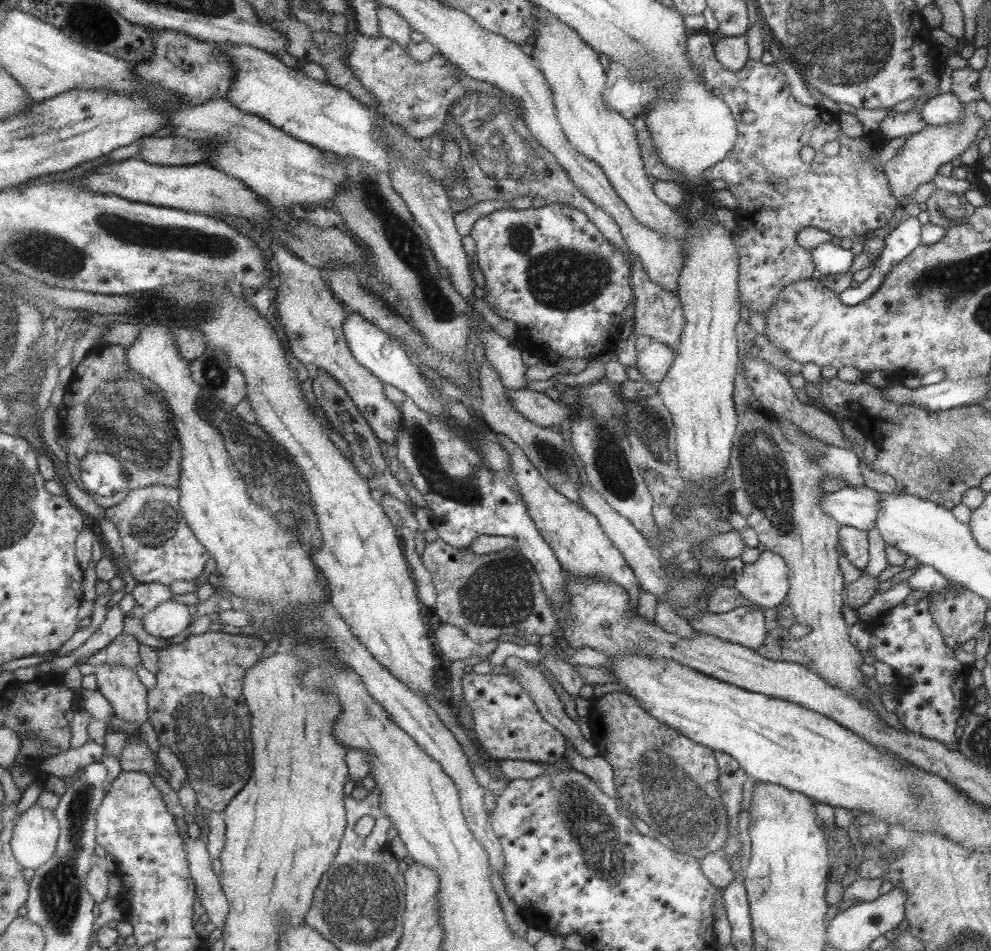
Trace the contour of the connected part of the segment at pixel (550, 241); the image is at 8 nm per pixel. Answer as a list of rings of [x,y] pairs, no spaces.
[[[546,203],[538,208],[531,206],[523,210],[499,209],[477,218],[468,235],[475,241],[477,264],[485,279],[485,285],[480,290],[480,296],[499,318],[511,320],[511,322],[515,323],[517,330],[516,342],[521,344],[523,350],[528,350],[531,354],[540,357],[547,355],[549,352],[555,352],[555,354],[566,359],[580,358],[588,362],[598,359],[601,355],[605,355],[612,350],[611,346],[615,344],[615,340],[619,336],[619,314],[622,313],[621,310],[627,304],[631,302],[633,304],[633,300],[635,300],[631,284],[631,262],[629,262],[629,256],[621,248],[615,248],[613,244],[609,244],[609,241],[605,240],[605,236],[585,216],[585,213],[569,205],[555,203]]]

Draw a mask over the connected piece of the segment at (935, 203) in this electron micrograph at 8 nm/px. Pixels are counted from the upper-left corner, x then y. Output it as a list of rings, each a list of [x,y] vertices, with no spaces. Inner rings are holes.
[[[935,189],[924,203],[928,222],[945,229],[967,222],[974,211],[963,193],[951,193],[942,189]]]

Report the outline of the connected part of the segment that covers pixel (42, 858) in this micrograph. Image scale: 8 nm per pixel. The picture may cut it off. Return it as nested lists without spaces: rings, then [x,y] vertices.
[[[35,802],[16,821],[12,850],[24,868],[39,870],[56,854],[60,822],[49,808]]]

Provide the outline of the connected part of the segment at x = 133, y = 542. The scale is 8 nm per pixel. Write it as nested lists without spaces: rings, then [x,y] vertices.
[[[145,486],[129,491],[128,497],[119,505],[105,509],[107,519],[115,524],[122,540],[125,558],[135,583],[157,582],[172,586],[177,580],[195,580],[210,559],[204,545],[196,539],[188,527],[183,512],[180,510],[180,490],[168,486]]]

